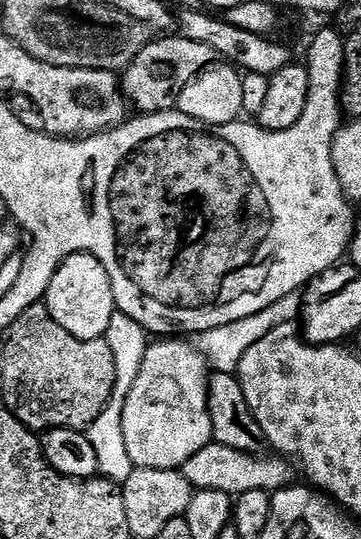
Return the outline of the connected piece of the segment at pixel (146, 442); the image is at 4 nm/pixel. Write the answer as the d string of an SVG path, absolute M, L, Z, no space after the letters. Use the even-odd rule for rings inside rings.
M164 338L159 342L149 343L146 354L142 358L142 366L138 370L138 378L134 378L134 386L128 391L128 397L124 403L122 410L122 438L126 438L126 454L130 454L133 465L137 468L153 468L154 470L180 470L183 469L184 463L190 458L194 458L194 454L198 454L198 450L205 448L207 444L213 443L212 423L210 422L210 412L208 410L208 377L210 368L205 363L205 359L190 343L183 344L180 338Z

